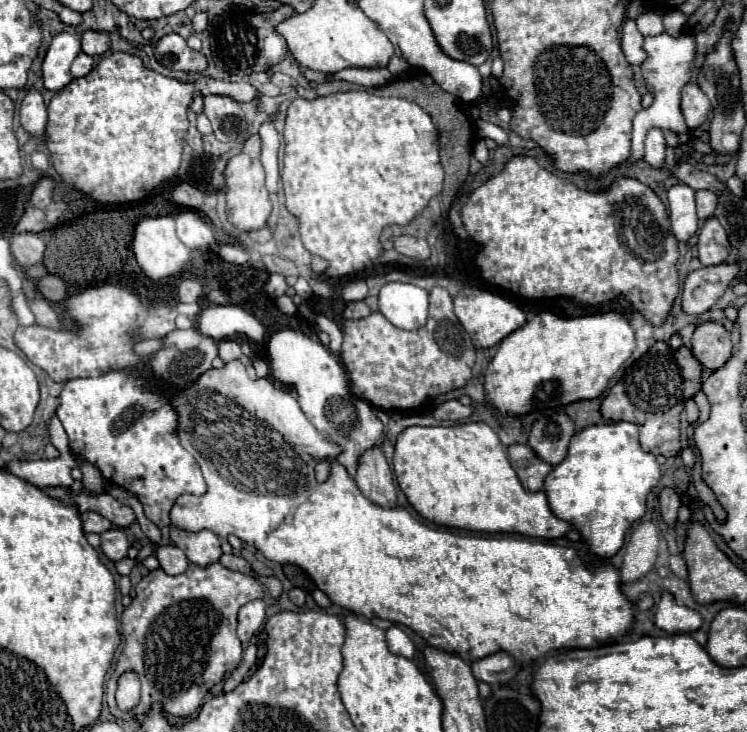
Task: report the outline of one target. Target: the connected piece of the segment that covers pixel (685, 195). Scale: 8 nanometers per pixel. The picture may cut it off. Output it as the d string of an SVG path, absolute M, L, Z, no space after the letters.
M677 184L669 192L669 210L673 212L671 230L677 240L689 242L699 230L699 218L695 212L695 190L687 184Z

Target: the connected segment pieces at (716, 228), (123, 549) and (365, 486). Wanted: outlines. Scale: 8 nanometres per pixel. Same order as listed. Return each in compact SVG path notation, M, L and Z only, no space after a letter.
M717 218L707 220L707 224L699 230L697 250L699 250L699 260L703 266L723 264L727 260L731 252L731 244L725 234L725 228L717 222Z
M111 528L101 534L101 550L109 560L113 562L123 560L127 556L127 548L129 548L129 542L121 528Z
M371 446L365 450L365 454L359 458L355 482L359 490L379 506L395 506L395 486L391 478L389 464L385 460L385 454L381 446Z

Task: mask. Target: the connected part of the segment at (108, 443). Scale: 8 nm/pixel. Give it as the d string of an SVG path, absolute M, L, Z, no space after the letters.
M129 370L109 372L99 378L69 380L61 390L61 406L57 408L57 416L67 432L71 452L93 464L103 474L105 480L123 486L131 494L135 494L143 504L145 516L159 528L165 528L171 524L169 510L175 504L175 498L185 492L203 494L205 480L201 476L197 460L177 442L175 436L177 414L173 414L167 396L153 394L145 386L147 386L147 372L131 374Z

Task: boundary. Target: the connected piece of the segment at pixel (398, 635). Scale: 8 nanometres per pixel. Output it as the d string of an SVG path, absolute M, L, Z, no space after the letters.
M391 626L387 630L387 646L393 654L405 656L405 658L415 656L415 646L413 646L411 638L400 626Z

